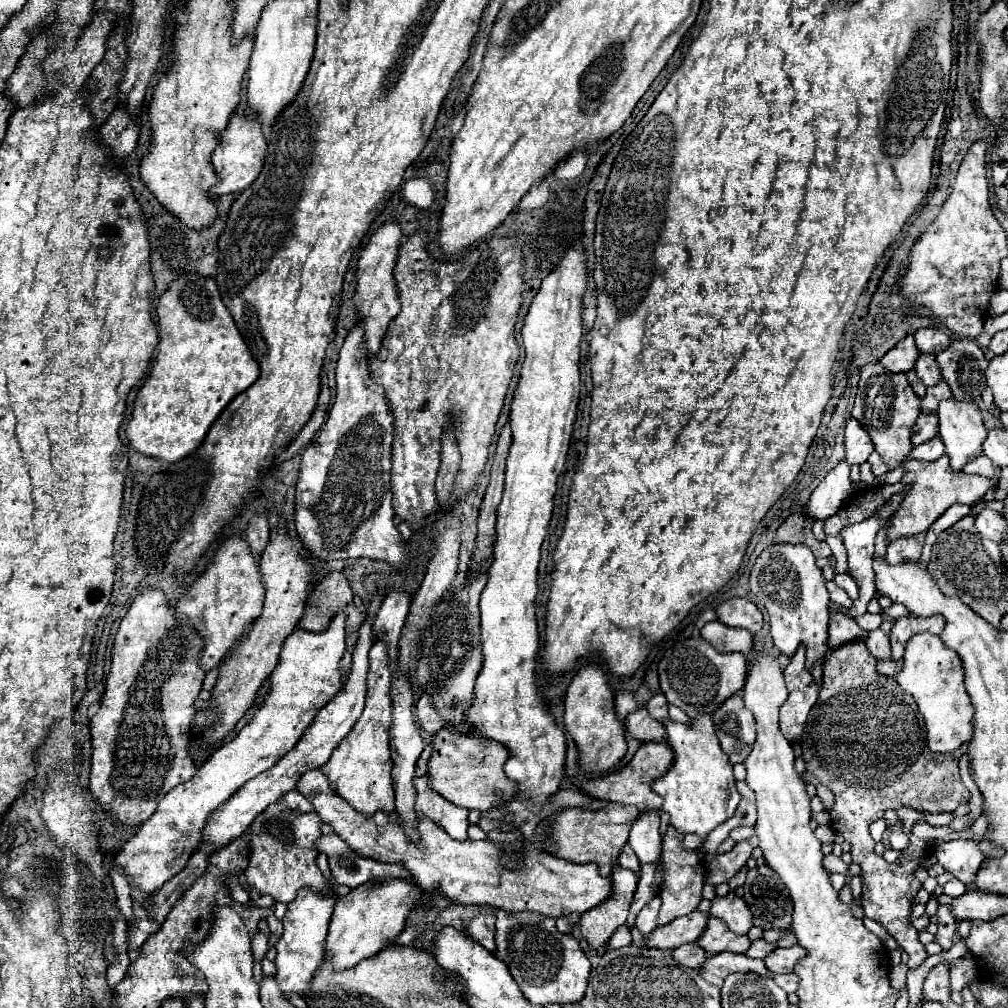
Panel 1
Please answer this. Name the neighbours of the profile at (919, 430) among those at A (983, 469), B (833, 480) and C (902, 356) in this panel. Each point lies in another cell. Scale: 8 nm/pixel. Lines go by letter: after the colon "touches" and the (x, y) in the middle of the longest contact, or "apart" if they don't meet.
A: apart
B: apart
C: apart

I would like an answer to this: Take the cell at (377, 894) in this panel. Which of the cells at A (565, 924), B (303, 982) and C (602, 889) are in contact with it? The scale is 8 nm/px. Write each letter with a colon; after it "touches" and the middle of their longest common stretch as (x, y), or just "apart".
A: apart
B: touches (328, 926)
C: touches (418, 887)

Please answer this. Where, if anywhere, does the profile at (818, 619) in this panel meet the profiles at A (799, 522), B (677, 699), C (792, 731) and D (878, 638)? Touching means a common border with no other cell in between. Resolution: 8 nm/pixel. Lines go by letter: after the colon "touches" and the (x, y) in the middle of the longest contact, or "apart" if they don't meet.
A: touches (797, 544)
B: apart
C: touches (805, 656)
D: apart

